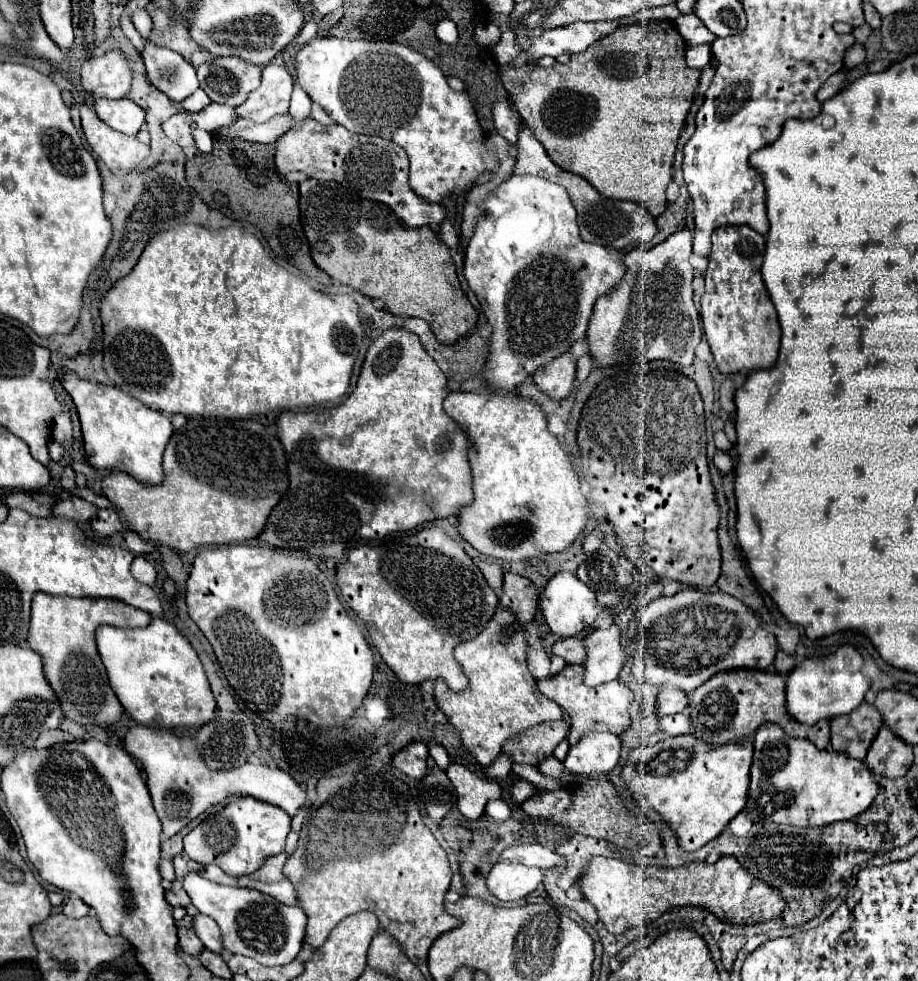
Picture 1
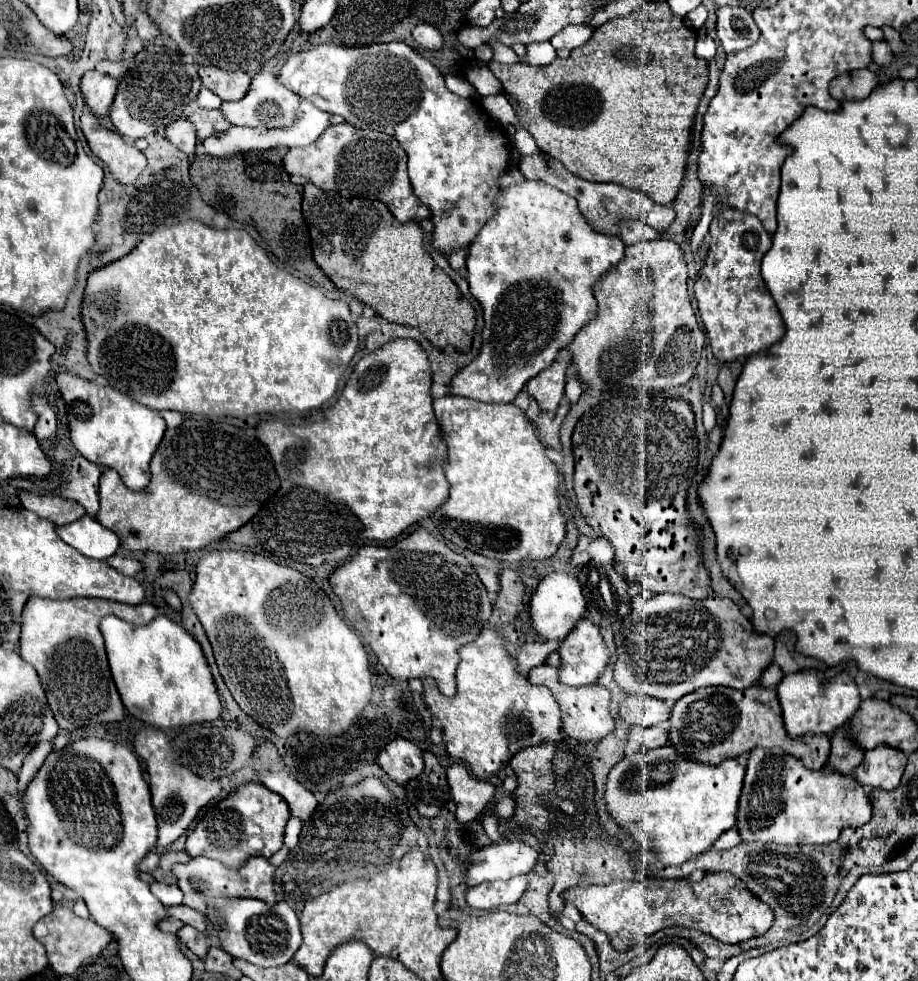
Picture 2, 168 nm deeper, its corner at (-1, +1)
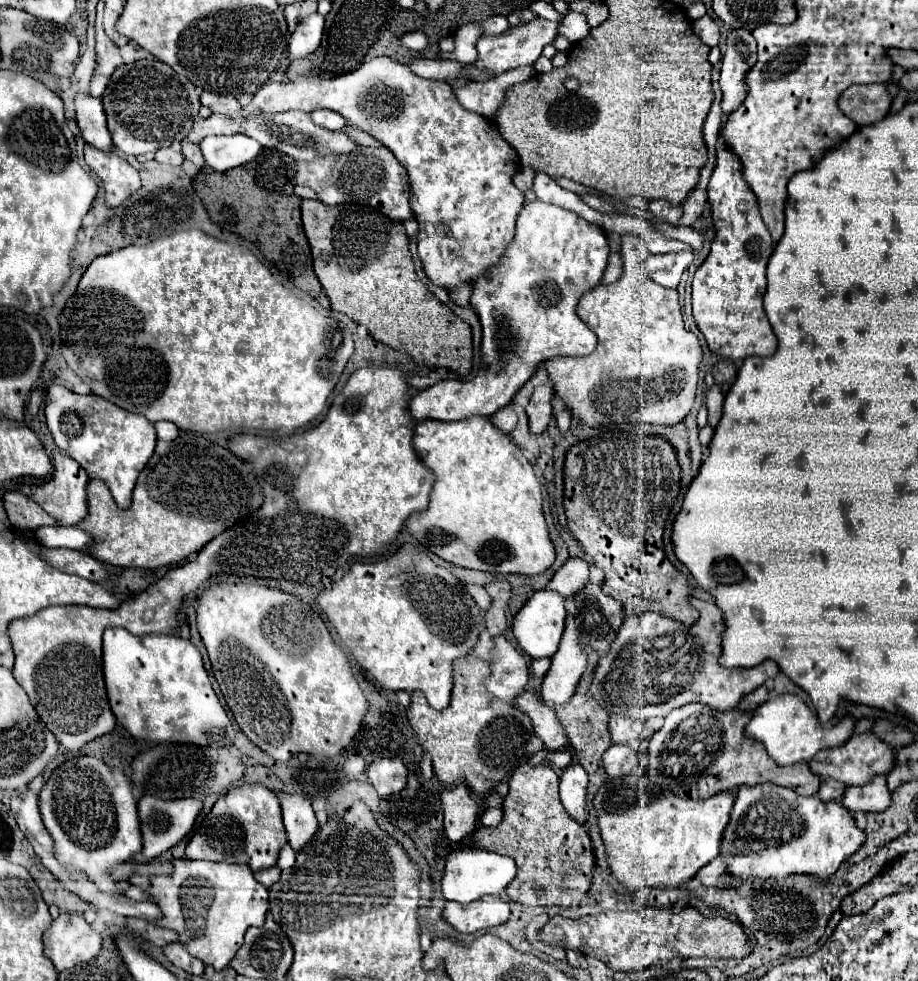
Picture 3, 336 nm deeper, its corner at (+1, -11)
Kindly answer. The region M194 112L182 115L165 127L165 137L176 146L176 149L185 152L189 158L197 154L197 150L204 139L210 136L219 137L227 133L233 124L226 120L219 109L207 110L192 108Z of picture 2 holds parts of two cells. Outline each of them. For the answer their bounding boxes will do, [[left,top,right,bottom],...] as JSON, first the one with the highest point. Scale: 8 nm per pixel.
[[188,108,233,147],[165,114,199,158]]

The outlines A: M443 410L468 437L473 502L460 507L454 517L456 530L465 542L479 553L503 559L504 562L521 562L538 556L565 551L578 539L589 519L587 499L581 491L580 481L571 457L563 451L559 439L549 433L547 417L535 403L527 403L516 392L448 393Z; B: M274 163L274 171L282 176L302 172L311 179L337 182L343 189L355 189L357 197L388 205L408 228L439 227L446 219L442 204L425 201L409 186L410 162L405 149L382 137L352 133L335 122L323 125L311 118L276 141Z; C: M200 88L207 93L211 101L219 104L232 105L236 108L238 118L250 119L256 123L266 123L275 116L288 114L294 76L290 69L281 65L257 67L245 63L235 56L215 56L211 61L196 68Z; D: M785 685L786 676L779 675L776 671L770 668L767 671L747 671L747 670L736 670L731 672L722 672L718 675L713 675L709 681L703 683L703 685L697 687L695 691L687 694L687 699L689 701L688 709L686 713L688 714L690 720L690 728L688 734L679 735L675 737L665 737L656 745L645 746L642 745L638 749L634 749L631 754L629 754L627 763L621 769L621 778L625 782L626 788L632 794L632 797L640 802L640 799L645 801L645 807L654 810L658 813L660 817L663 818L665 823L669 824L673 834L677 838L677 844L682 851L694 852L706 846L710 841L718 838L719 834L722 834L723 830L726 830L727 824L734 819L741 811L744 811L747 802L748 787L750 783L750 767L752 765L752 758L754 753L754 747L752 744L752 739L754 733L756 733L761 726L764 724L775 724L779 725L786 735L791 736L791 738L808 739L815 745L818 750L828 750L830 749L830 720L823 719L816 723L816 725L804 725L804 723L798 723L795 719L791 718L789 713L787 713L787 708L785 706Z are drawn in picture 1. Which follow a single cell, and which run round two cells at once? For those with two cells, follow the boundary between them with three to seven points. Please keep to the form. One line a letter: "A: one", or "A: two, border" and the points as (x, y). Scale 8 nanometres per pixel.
A: one
B: one
C: two, border (262, 68), (258, 85), (243, 102), (235, 107)
D: two, border (688, 734), (692, 734), (710, 746), (751, 739)

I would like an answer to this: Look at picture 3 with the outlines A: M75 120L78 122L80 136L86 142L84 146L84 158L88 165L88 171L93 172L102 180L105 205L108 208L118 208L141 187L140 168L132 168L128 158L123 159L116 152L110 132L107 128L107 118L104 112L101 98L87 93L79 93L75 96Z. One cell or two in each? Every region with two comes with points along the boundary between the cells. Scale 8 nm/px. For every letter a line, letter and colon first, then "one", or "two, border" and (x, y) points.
A: two, border (86, 145), (88, 144), (104, 151), (115, 151)

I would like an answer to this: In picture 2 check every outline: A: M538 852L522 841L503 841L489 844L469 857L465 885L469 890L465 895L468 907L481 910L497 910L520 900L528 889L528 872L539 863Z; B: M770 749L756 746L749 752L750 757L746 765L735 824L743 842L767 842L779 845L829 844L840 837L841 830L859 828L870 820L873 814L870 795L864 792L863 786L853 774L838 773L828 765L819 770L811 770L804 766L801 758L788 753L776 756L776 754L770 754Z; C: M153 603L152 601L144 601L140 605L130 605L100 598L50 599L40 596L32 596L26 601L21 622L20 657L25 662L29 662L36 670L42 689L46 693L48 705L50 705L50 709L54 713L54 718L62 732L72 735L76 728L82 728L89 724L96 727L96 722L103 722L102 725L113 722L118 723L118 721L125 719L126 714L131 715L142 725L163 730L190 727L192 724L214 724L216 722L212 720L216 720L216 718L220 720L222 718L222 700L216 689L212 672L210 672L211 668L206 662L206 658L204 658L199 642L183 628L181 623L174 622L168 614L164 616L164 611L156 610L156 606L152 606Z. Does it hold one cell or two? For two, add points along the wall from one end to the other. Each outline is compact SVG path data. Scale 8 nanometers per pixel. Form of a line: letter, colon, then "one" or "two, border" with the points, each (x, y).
A: two, border (525, 875), (519, 874), (507, 879), (481, 881), (469, 887)
B: one
C: two, border (161, 611), (145, 624), (130, 623), (111, 613), (99, 622), (109, 672), (126, 713)

